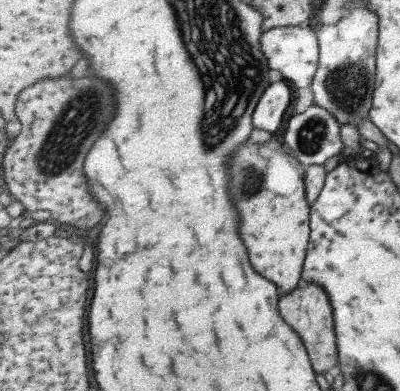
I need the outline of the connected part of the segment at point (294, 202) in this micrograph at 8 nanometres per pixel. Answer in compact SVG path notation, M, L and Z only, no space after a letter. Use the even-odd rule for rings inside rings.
M279 137L265 143L247 142L237 152L233 152L233 158L229 160L229 194L241 214L241 238L245 238L245 246L249 246L249 258L253 266L257 266L257 272L276 282L281 296L295 290L304 276L312 234L311 203L308 201L305 176L303 164L291 154Z

